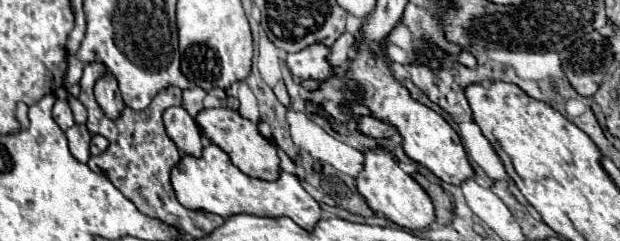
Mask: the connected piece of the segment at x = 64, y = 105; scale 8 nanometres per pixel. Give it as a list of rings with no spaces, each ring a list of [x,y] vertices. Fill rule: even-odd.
[[[56,100],[54,110],[52,110],[52,118],[56,120],[56,124],[58,124],[62,130],[66,130],[66,128],[70,128],[70,126],[74,124],[72,110],[70,110],[68,102],[64,102],[64,100]]]

